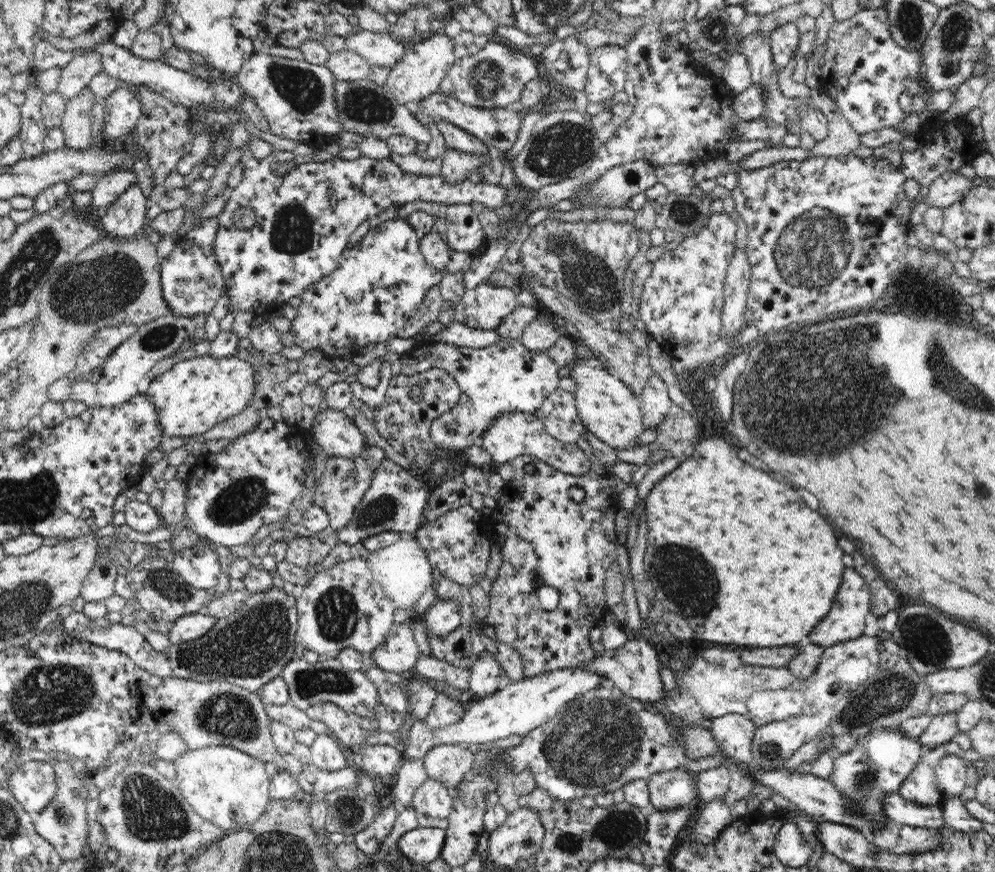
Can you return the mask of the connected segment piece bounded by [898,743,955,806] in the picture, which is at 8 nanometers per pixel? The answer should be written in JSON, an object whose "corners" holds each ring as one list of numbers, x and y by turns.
{"corners":[[944,743,925,749,920,763,908,775,899,788,899,795,914,804,942,806,946,795,935,779,935,767,942,756,952,752,955,746]]}

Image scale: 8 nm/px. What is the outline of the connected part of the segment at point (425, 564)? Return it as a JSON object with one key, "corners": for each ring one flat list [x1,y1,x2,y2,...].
{"corners":[[401,535,397,539,386,548,368,552,366,564,370,574,378,582,378,588,382,588,384,594,392,599,401,616,420,618,423,610,435,601,434,589,440,578,430,565,428,556,420,547,416,536]]}

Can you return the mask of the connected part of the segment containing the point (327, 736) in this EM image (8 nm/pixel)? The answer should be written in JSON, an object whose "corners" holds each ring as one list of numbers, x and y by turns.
{"corners":[[321,728,313,740,311,757,313,764,318,769,338,771,346,769,351,763,351,755,345,751,344,743,338,734,329,728]]}

